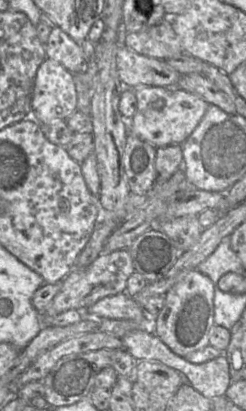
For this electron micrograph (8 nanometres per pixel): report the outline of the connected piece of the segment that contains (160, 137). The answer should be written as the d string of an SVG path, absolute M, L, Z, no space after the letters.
M148 86L132 88L137 107L128 121L128 131L156 148L182 145L205 115L209 103L201 97L179 88Z

